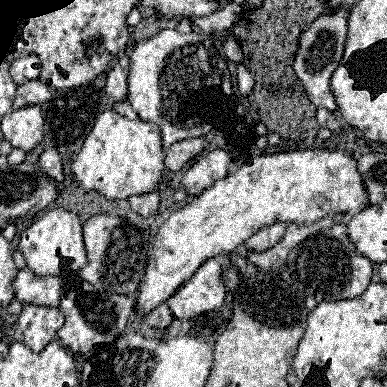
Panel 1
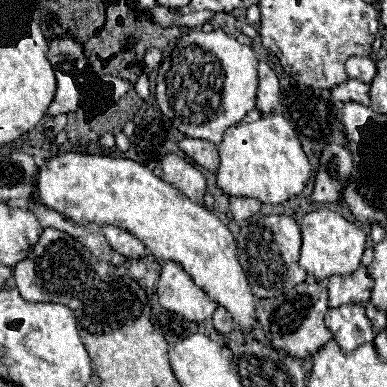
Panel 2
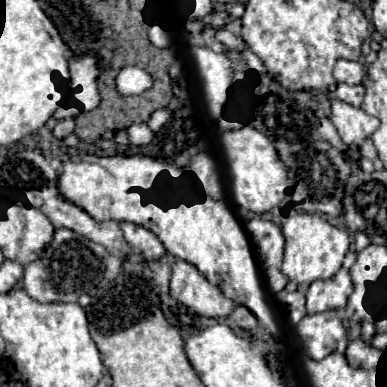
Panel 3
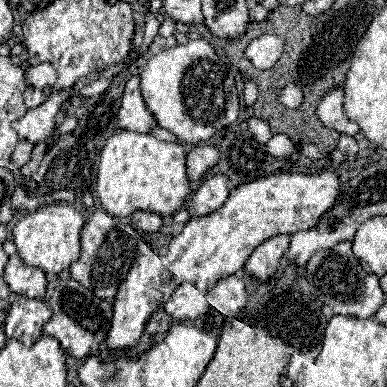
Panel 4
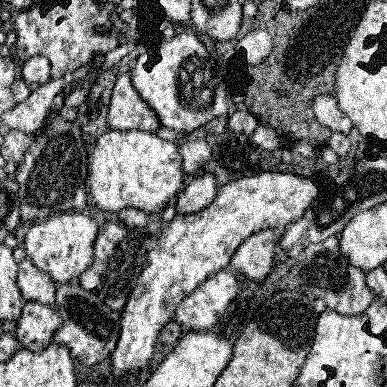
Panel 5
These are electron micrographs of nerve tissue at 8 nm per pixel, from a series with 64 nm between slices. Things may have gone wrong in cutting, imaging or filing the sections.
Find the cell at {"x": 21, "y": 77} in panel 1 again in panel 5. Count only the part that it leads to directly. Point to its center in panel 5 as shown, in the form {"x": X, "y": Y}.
{"x": 35, "y": 70}

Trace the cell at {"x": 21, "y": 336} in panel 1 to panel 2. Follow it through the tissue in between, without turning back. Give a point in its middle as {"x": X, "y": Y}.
{"x": 350, "y": 326}

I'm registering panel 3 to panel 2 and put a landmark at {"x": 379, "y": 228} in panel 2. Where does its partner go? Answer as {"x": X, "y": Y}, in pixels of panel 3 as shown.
{"x": 365, "y": 232}

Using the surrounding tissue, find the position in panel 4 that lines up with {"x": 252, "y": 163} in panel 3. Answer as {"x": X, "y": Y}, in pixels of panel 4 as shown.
{"x": 118, "y": 162}

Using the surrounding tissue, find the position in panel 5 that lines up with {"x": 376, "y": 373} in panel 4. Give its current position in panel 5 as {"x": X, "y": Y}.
{"x": 366, "y": 366}

